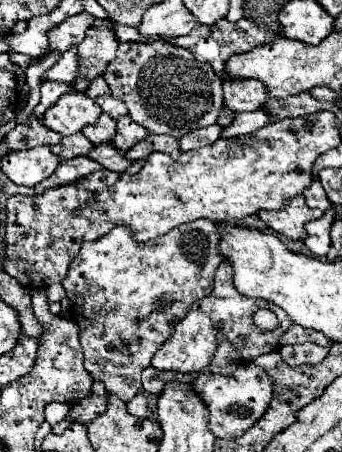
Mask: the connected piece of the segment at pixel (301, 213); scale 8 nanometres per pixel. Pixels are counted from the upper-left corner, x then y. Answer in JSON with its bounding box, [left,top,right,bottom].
[258,196,324,240]

